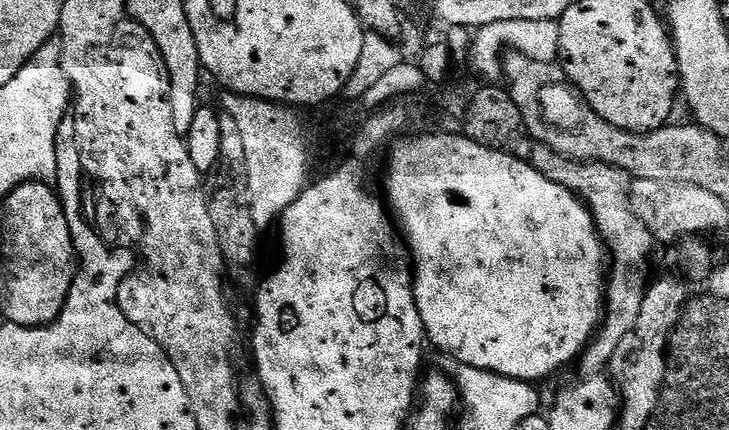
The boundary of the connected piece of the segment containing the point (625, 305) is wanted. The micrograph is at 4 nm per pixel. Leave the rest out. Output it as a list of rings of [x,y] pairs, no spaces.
[[[536,144],[533,147],[530,163],[534,170],[538,170],[538,174],[550,178],[550,182],[558,182],[558,186],[570,190],[585,204],[610,257],[610,267],[606,272],[602,323],[588,347],[578,357],[581,377],[599,376],[609,371],[614,350],[618,350],[622,338],[633,328],[634,321],[642,310],[642,298],[646,298],[649,283],[654,276],[652,255],[655,254],[656,248],[658,249],[658,241],[650,234],[650,230],[646,230],[646,226],[642,226],[642,222],[638,222],[630,206],[630,177],[622,169],[602,162],[571,160],[550,150],[544,144]]]

